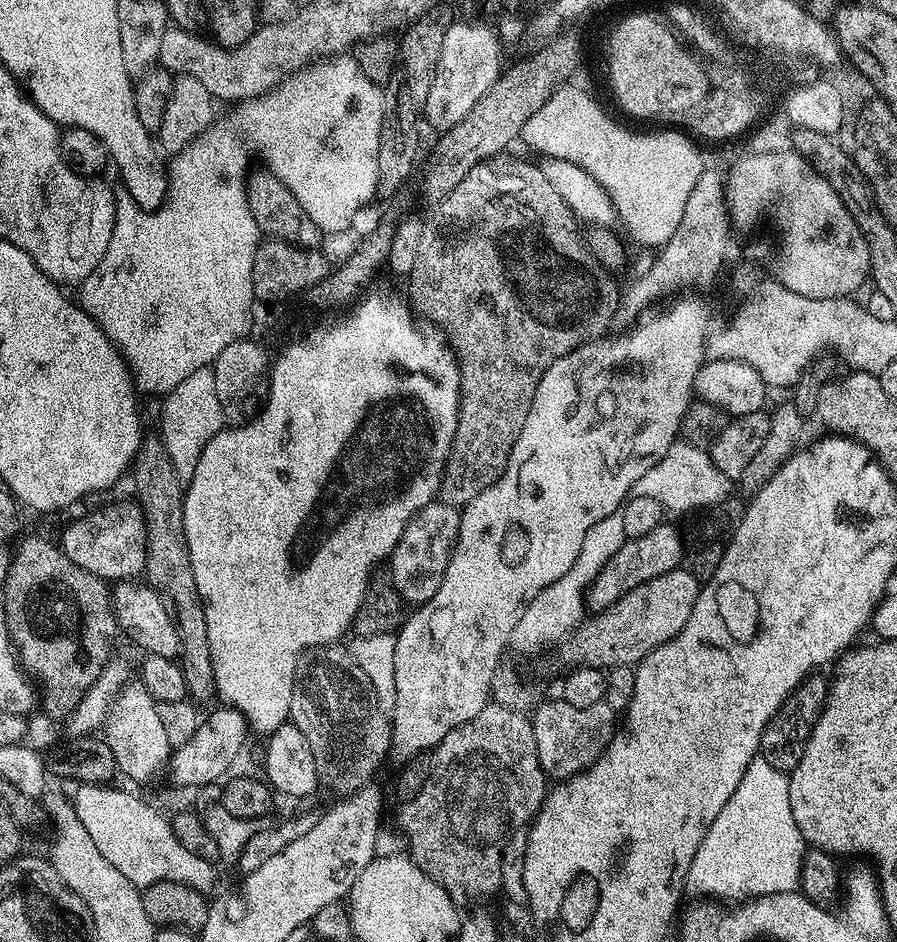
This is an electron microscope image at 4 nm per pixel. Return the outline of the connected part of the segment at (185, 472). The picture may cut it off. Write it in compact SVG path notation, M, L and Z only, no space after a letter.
M212 368L194 370L190 378L178 382L178 386L174 386L174 390L163 397L162 404L164 409L160 412L160 432L164 435L164 448L172 459L173 470L184 482L191 481L208 444L226 424Z

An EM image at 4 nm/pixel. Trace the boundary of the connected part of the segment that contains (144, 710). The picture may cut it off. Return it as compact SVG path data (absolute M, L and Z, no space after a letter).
M143 682L135 683L125 683L111 701L102 736L113 751L117 769L121 773L124 771L132 780L144 780L151 774L152 768L169 763L170 745L158 718L157 701L153 700Z

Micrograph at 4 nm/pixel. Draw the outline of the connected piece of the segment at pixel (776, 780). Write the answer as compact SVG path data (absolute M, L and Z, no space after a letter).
M757 754L750 762L750 766L746 768L746 774L742 776L742 782L738 784L738 790L734 790L734 794L730 794L730 802L726 802L726 806L722 806L722 814L718 814L718 818L714 818L714 822L706 830L706 834L702 838L702 846L698 846L698 854L694 854L694 862L690 866L690 874L688 875L688 884L691 887L696 887L704 895L701 897L714 898L710 896L717 896L720 900L736 900L732 902L743 902L749 898L769 896L770 894L778 894L779 892L795 892L801 887L805 851L806 841L800 835L798 826L794 822L794 810L790 810L788 776L772 766L763 754Z

